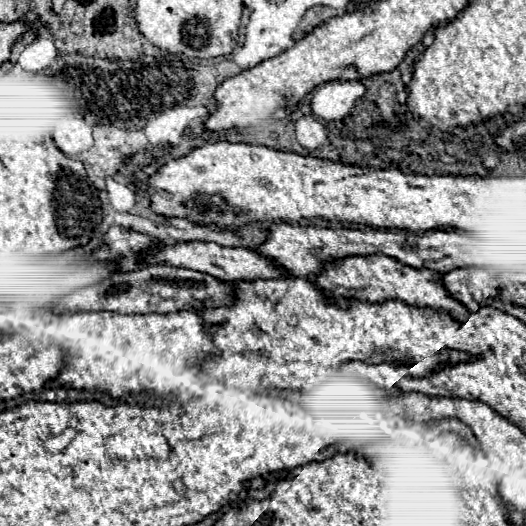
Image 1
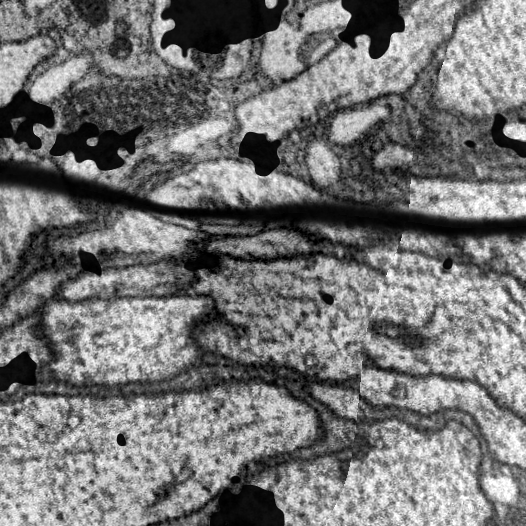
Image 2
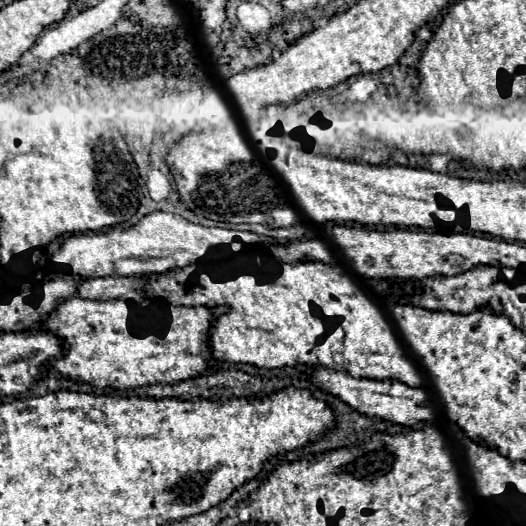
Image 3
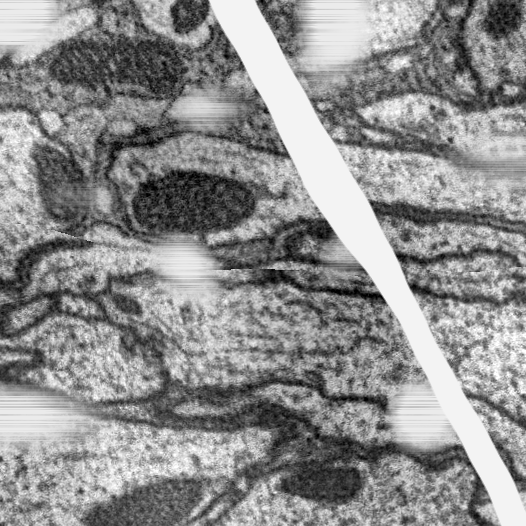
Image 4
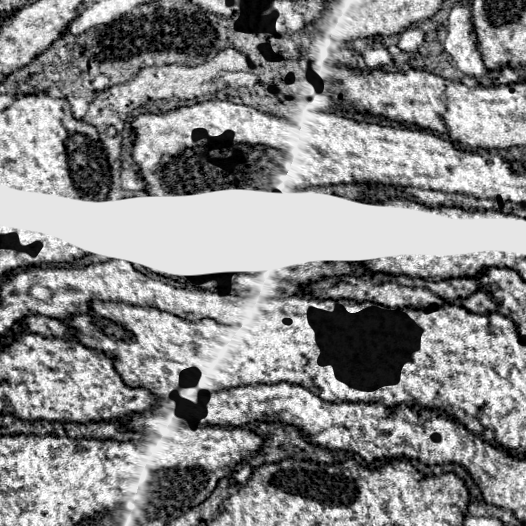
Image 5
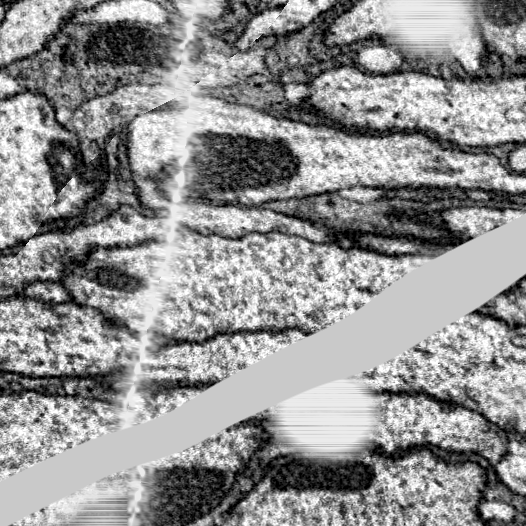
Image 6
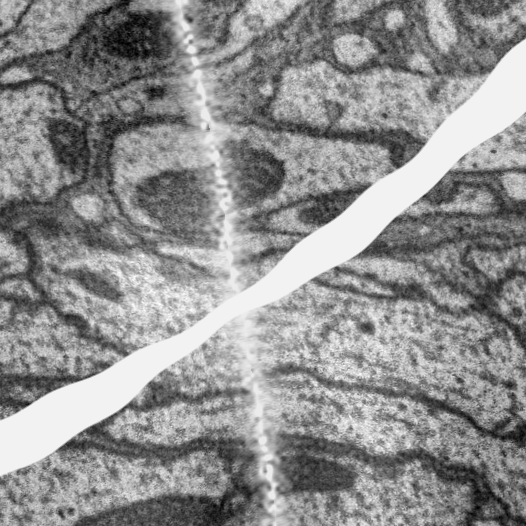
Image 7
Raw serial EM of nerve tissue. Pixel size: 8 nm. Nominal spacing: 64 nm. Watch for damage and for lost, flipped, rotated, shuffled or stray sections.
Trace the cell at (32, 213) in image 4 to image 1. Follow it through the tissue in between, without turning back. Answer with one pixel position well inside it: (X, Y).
(16, 198)

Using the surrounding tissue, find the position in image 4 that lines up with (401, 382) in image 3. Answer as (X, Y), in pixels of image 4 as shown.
(375, 400)

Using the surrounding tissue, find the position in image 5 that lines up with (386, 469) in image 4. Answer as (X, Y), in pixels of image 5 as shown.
(386, 478)

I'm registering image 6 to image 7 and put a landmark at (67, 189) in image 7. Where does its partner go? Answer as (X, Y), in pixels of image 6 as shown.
(87, 193)

